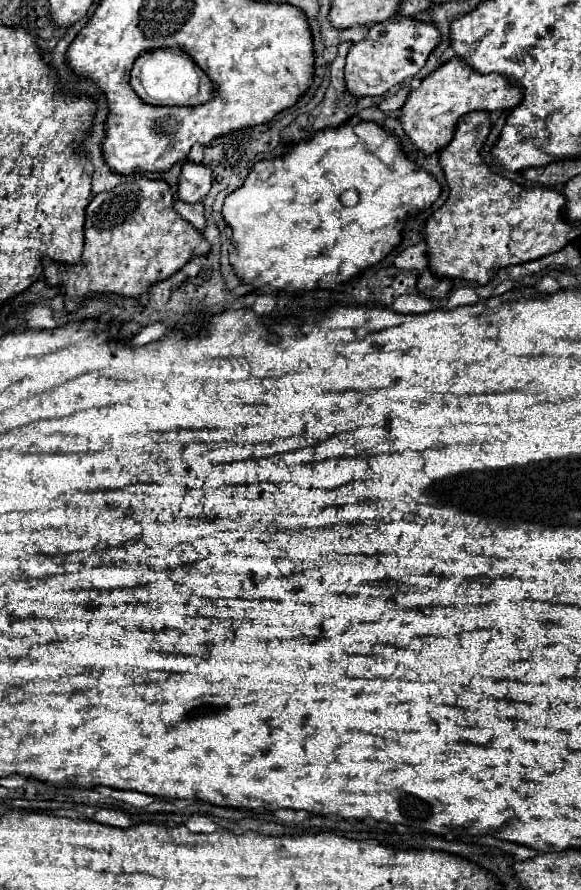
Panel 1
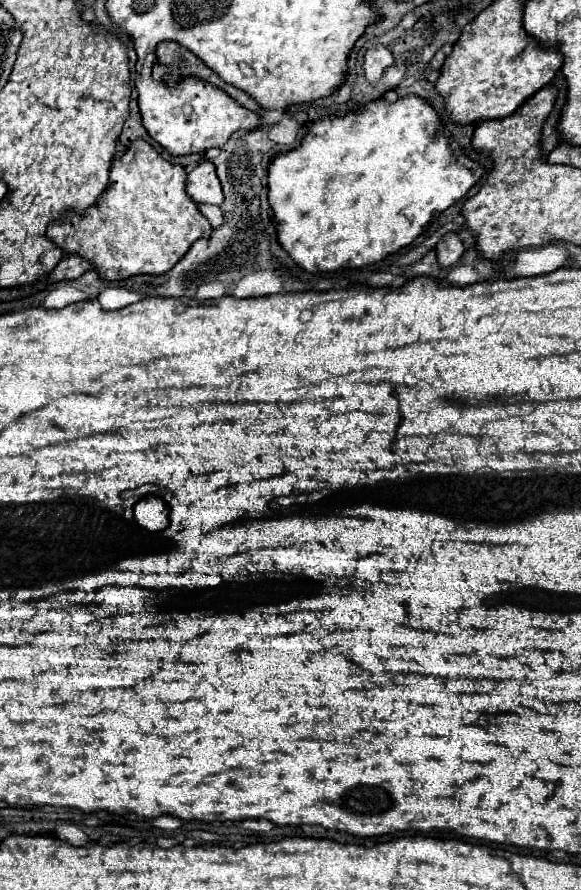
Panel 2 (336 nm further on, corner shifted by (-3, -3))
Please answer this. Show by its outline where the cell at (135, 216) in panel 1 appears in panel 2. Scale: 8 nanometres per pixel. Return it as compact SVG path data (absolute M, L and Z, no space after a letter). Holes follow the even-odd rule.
M136 139L120 159L112 161L108 187L90 209L84 213L68 211L63 220L53 222L46 231L47 237L55 245L60 245L66 255L82 255L98 269L98 275L108 281L120 281L142 273L162 275L186 255L194 241L202 237L208 239L210 233L212 227L208 219L198 211L198 203L186 193L184 167L162 159L144 139Z

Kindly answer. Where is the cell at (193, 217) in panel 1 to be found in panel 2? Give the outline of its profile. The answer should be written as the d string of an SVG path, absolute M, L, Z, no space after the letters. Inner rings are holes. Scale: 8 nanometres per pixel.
M200 205L200 211L208 217L208 221L212 223L212 227L220 227L222 225L222 211L220 211L220 207L216 207L216 205Z

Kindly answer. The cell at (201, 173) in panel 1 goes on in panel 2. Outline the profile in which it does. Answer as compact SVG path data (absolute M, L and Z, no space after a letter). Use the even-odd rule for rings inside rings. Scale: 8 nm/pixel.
M202 161L196 169L188 173L186 191L196 203L222 205L224 201L222 185L220 185L220 179L216 175L216 167L212 161Z

